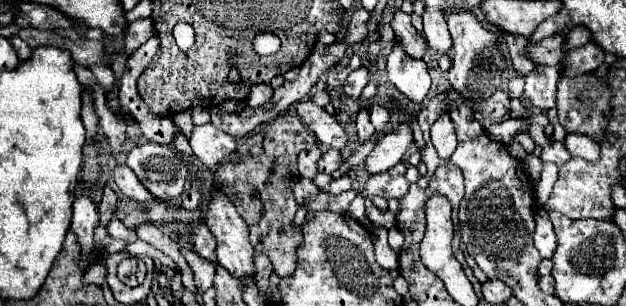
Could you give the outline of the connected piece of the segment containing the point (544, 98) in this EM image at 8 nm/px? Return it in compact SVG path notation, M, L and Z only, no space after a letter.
M536 66L524 80L524 94L532 100L534 107L542 110L556 107L556 84L560 80L560 70L556 66Z

